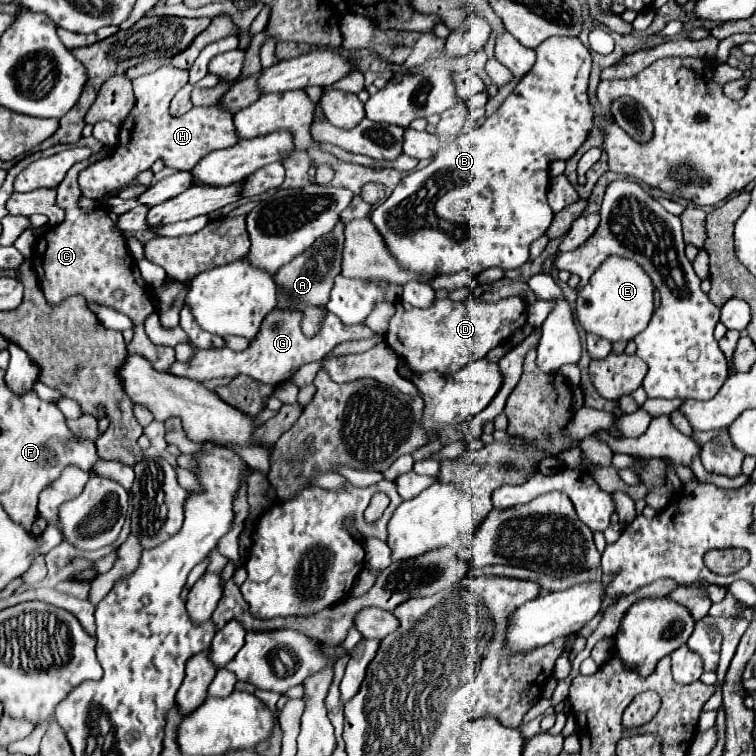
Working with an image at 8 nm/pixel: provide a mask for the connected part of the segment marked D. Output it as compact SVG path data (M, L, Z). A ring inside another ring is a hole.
M519 296L503 298L499 302L485 302L479 298L453 302L445 298L445 300L435 300L429 308L413 308L405 302L395 302L395 314L389 320L385 342L399 358L403 358L403 362L407 362L407 366L412 371L412 378L415 374L438 372L445 377L446 384L447 377L453 375L453 372L457 372L459 368L463 368L473 360L485 358L489 350L503 344L515 330L523 328L525 320L527 320L527 304Z

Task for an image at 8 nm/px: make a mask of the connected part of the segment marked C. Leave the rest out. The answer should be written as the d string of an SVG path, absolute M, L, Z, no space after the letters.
M103 146L91 158L73 164L65 180L57 186L57 204L61 204L67 210L67 216L61 224L53 226L37 240L35 272L39 274L41 290L43 290L43 278L45 278L45 298L49 302L61 302L73 294L81 294L89 302L111 306L123 312L125 316L129 316L133 322L135 338L127 346L127 352L137 352L145 356L153 364L153 368L157 368L159 372L165 372L169 364L175 362L175 349L169 346L155 346L143 330L143 322L149 314L155 312L155 304L153 304L149 286L141 280L139 268L125 246L125 236L115 230L107 210L97 208L95 212L87 214L79 206L79 198L81 198L81 190L77 184L79 172L103 160L109 152L111 152L111 146Z

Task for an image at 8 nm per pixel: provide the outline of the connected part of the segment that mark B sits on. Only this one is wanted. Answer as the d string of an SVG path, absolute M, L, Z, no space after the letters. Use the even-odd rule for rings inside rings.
M555 36L555 38L545 40L545 44L541 44L535 52L537 52L535 66L521 78L521 82L515 86L515 90L509 94L509 98L505 98L505 102L497 108L495 114L485 118L485 122L479 128L461 134L451 144L441 148L427 168L421 168L421 170L415 170L415 172L407 174L397 184L393 194L371 212L373 224L377 226L381 236L385 236L385 242L389 242L389 248L391 248L393 256L397 256L397 260L401 260L401 264L405 264L405 268L413 268L415 272L437 272L437 274L455 274L455 272L461 272L461 270L469 270L473 276L477 276L479 272L483 272L491 266L497 266L497 268L503 268L503 270L513 270L513 268L519 268L521 264L525 264L525 260L529 260L531 242L537 240L539 236L543 236L547 232L547 228L551 226L553 210L547 204L549 164L551 164L551 160L569 160L581 148L581 144L587 140L587 136L593 128L593 106L591 106L589 94L587 94L589 74L591 74L591 54L581 44L579 38L573 40L573 38L563 38L563 36L561 38Z

